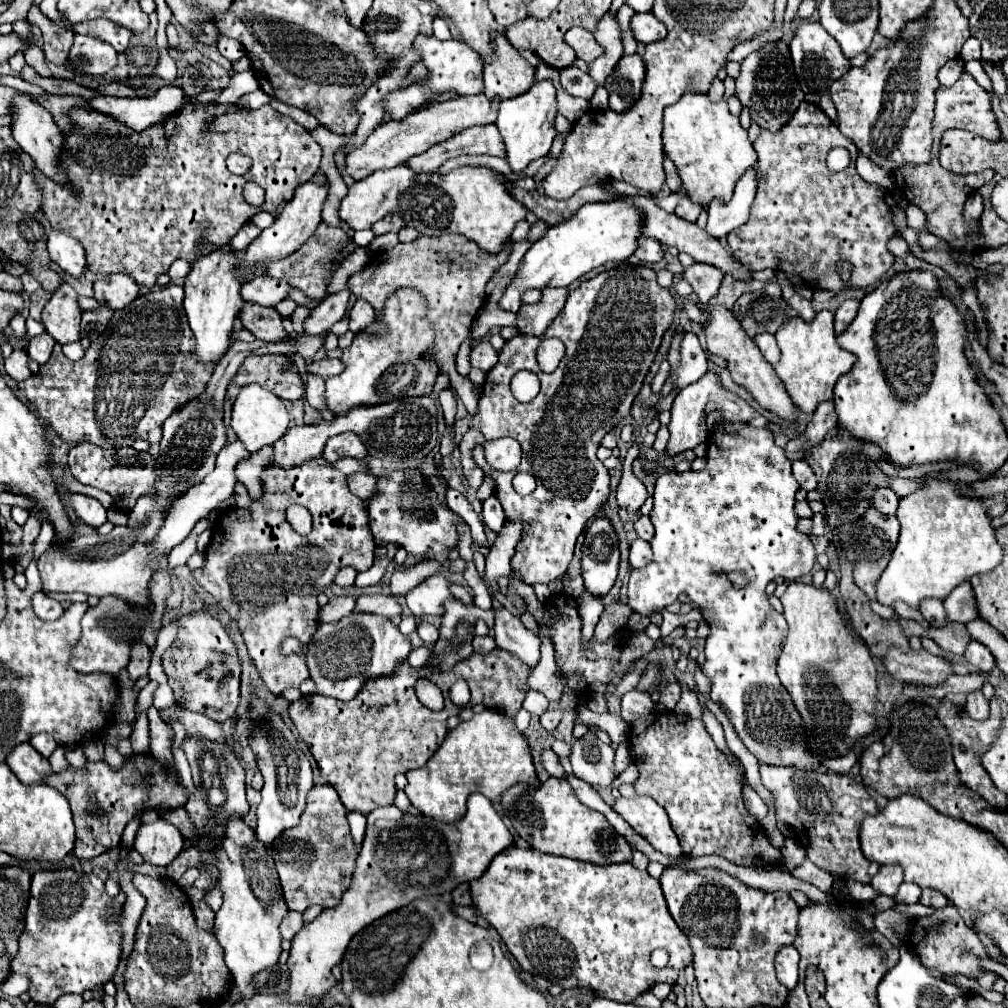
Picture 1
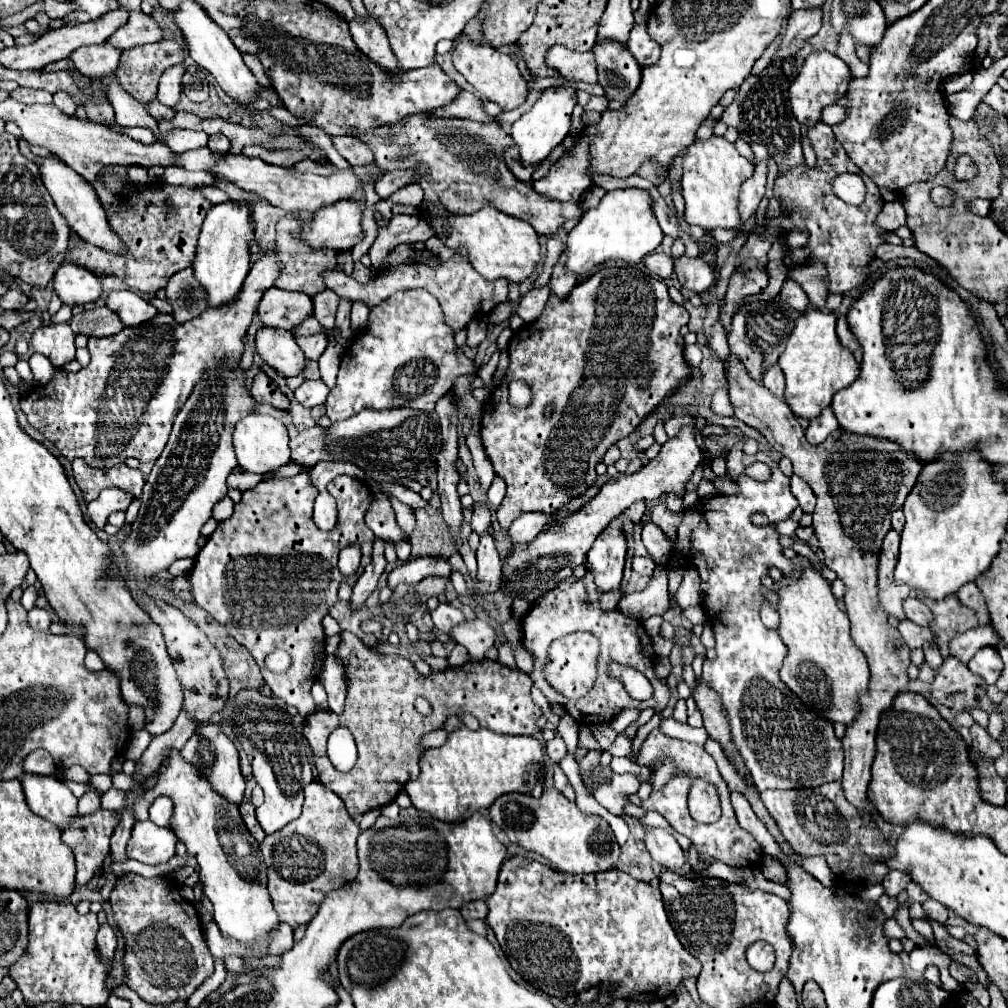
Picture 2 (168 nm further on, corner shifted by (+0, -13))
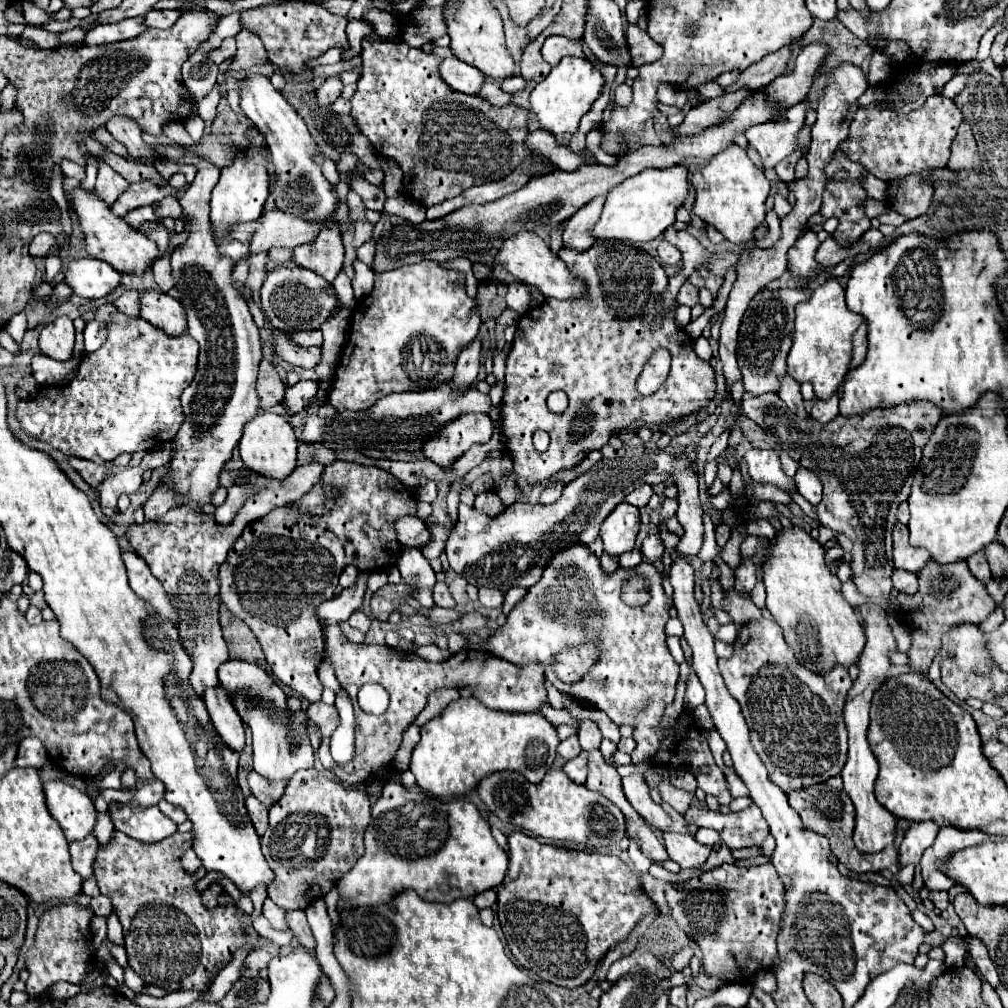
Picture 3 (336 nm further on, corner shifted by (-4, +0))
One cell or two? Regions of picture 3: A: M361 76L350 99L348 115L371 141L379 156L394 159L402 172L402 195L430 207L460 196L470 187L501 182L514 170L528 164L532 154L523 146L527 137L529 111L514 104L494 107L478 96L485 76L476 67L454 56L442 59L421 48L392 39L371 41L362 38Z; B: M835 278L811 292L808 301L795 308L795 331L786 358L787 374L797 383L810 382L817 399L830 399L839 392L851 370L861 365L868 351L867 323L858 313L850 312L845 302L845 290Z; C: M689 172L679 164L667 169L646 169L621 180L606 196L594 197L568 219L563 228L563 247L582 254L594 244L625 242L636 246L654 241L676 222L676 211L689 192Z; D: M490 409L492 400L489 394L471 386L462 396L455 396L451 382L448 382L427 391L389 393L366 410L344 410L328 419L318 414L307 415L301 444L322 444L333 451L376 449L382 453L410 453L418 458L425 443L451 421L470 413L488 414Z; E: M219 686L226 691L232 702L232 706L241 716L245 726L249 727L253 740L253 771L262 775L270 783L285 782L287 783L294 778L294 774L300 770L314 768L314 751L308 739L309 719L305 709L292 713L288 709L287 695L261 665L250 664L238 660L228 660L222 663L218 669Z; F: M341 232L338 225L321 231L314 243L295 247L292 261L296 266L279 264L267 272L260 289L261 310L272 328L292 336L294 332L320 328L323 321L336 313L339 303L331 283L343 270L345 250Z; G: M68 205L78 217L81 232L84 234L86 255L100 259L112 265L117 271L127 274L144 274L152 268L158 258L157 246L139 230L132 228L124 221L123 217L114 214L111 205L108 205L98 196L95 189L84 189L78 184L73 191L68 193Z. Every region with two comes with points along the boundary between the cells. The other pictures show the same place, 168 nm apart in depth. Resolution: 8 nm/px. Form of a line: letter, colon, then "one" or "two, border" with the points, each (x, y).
A: two, border (441, 60), (437, 67), (441, 80), (455, 90), (476, 96)
B: two, border (864, 321), (857, 327), (852, 336), (853, 360), (850, 363), (851, 367)
C: two, border (605, 196), (598, 219), (590, 229), (590, 237), (595, 243)
D: one
E: one
F: two, border (296, 266), (299, 265), (314, 270), (330, 284)
G: one

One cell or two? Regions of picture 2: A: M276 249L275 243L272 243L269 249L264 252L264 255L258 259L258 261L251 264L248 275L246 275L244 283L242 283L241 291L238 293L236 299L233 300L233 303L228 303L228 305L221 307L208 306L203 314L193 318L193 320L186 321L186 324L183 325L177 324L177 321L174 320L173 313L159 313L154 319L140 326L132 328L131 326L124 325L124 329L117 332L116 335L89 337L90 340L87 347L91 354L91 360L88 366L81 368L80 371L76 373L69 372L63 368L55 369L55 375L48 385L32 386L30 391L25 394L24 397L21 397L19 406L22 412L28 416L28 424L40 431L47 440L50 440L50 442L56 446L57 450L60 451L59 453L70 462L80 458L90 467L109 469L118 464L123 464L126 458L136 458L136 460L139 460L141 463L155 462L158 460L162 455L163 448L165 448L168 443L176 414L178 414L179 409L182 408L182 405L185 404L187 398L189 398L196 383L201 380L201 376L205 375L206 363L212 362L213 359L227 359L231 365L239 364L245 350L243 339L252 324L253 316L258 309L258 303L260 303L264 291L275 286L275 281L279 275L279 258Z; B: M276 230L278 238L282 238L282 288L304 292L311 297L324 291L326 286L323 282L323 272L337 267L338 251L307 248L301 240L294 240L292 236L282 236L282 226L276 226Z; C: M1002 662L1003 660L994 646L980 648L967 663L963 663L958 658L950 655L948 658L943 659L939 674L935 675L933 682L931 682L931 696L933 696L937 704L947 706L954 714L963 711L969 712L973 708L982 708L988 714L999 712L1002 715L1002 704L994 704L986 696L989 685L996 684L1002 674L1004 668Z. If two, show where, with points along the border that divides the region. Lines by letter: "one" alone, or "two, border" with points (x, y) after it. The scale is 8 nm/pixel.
A: one
B: one
C: two, border (967, 663), (967, 666), (974, 673), (981, 676), (989, 684)

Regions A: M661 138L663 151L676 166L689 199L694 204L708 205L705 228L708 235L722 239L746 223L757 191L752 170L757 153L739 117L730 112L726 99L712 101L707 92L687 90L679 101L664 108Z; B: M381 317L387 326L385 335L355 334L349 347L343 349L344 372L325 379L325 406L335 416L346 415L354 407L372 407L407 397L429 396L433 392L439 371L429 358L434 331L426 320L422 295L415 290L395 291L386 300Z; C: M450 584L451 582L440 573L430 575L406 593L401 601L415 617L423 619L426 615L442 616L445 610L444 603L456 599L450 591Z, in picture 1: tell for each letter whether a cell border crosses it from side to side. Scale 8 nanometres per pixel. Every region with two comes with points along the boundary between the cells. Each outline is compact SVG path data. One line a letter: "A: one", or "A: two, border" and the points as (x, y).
A: two, border (751, 168), (748, 168), (736, 180), (728, 200), (721, 200), (716, 197), (707, 204)
B: one
C: one

